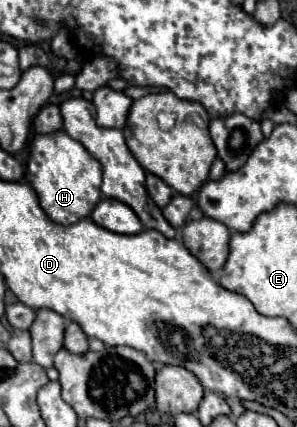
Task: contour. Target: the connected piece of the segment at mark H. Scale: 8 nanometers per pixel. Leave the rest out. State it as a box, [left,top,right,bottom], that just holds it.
[28,131,102,225]

